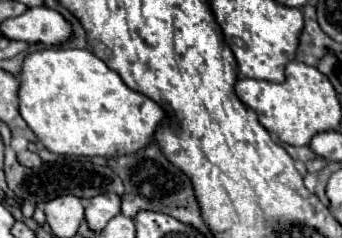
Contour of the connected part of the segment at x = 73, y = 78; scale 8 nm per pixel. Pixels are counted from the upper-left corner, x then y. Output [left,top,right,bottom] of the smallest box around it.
[20,48,166,156]

